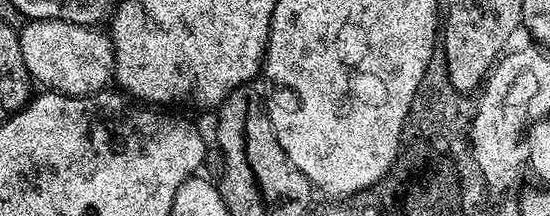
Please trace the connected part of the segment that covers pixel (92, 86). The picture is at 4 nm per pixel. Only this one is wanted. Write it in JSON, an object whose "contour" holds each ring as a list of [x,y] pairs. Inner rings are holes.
{"contour":[[[27,20],[19,29],[19,41],[32,81],[66,96],[93,96],[104,91],[115,75],[115,51],[110,35],[99,31],[103,30],[64,20]]]}

